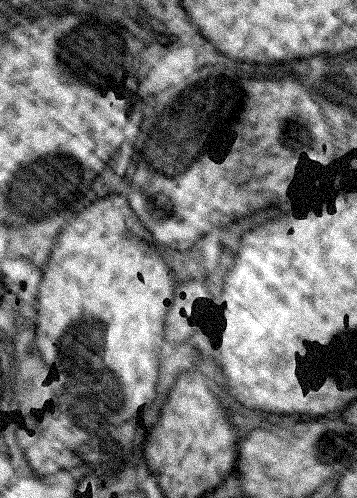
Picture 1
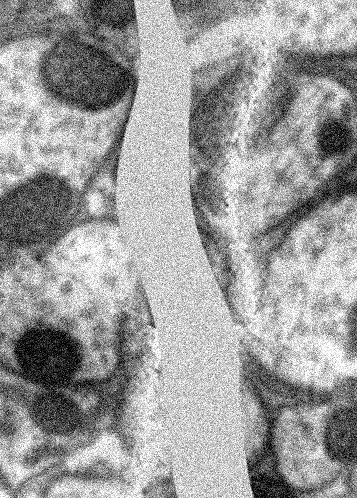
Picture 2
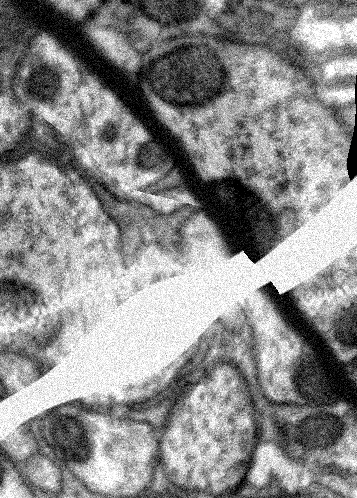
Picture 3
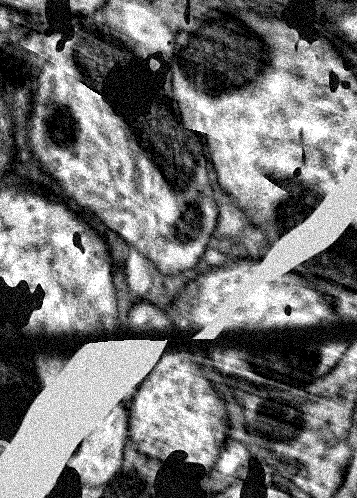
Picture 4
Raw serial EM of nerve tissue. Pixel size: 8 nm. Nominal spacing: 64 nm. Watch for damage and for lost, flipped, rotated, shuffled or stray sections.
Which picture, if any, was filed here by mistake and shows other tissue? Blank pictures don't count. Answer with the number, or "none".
none

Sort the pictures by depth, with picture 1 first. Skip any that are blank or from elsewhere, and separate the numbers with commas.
1, 4, 2, 3

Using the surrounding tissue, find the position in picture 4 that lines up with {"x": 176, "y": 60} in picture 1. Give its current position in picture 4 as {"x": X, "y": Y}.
{"x": 143, "y": 16}

